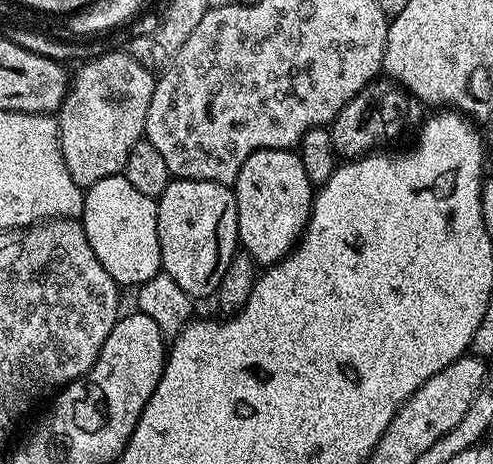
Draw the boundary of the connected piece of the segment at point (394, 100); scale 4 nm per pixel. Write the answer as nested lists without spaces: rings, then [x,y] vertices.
[[[376,77],[353,97],[337,113],[337,117],[329,124],[335,154],[340,160],[350,161],[368,154],[380,145],[395,145],[407,130],[418,128],[424,118],[425,111],[419,99],[411,91],[405,90],[394,79]]]

